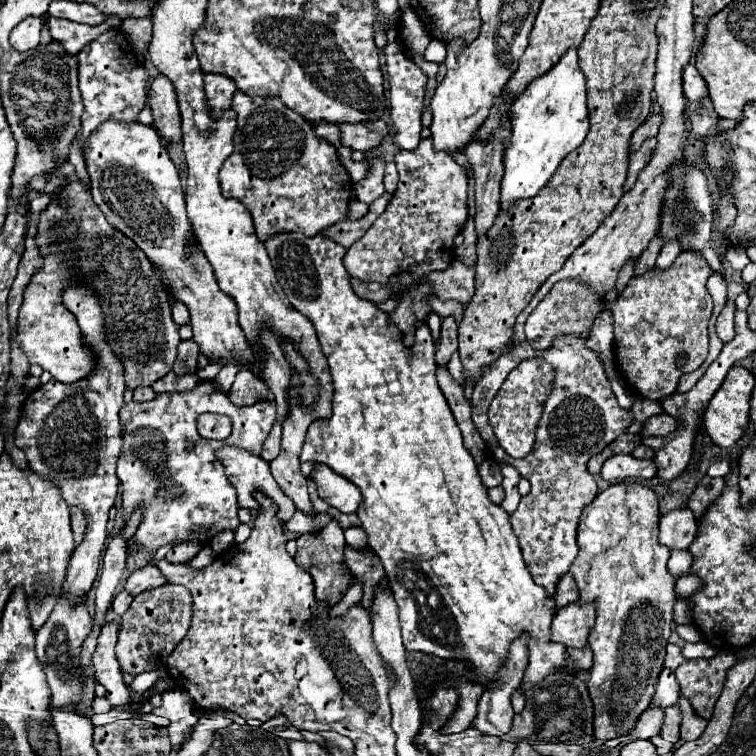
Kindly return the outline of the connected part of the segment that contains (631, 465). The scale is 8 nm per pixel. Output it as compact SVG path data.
M618 454L610 456L604 466L600 476L606 482L624 482L624 480L646 480L656 474L656 464L654 460L638 460L630 454Z

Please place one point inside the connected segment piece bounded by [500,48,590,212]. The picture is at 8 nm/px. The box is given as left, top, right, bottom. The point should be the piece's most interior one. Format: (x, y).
(550, 119)

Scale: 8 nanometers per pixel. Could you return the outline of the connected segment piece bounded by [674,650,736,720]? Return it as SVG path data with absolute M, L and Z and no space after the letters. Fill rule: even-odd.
M720 650L712 658L686 660L676 668L680 692L690 700L698 716L710 720L714 704L722 692L728 668L734 664L734 654Z

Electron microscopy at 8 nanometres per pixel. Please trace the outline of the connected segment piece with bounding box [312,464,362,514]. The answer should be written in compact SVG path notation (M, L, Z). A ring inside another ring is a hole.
M324 464L316 466L316 470L312 472L312 478L316 480L318 496L324 502L328 502L328 506L344 514L356 512L356 508L360 506L362 494L360 494L360 488L356 488L350 480L344 480L344 476L336 476L336 472L332 472Z

